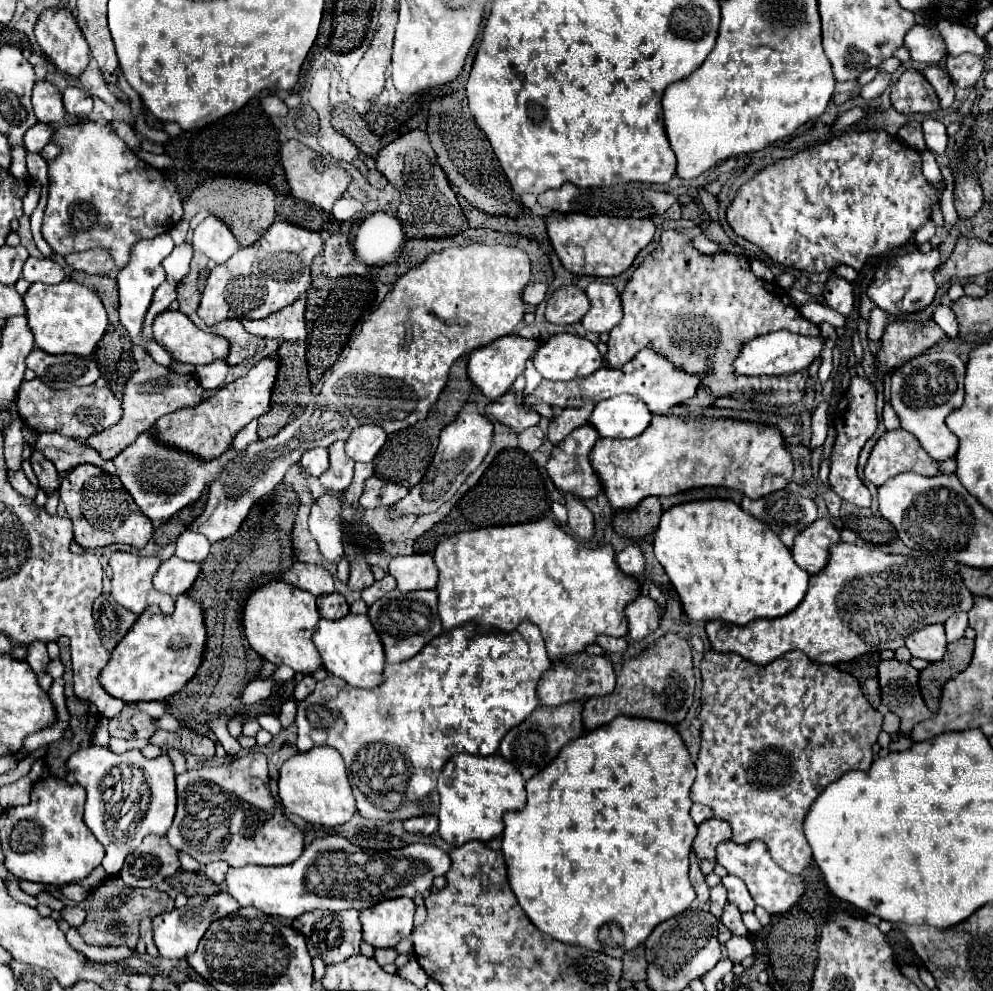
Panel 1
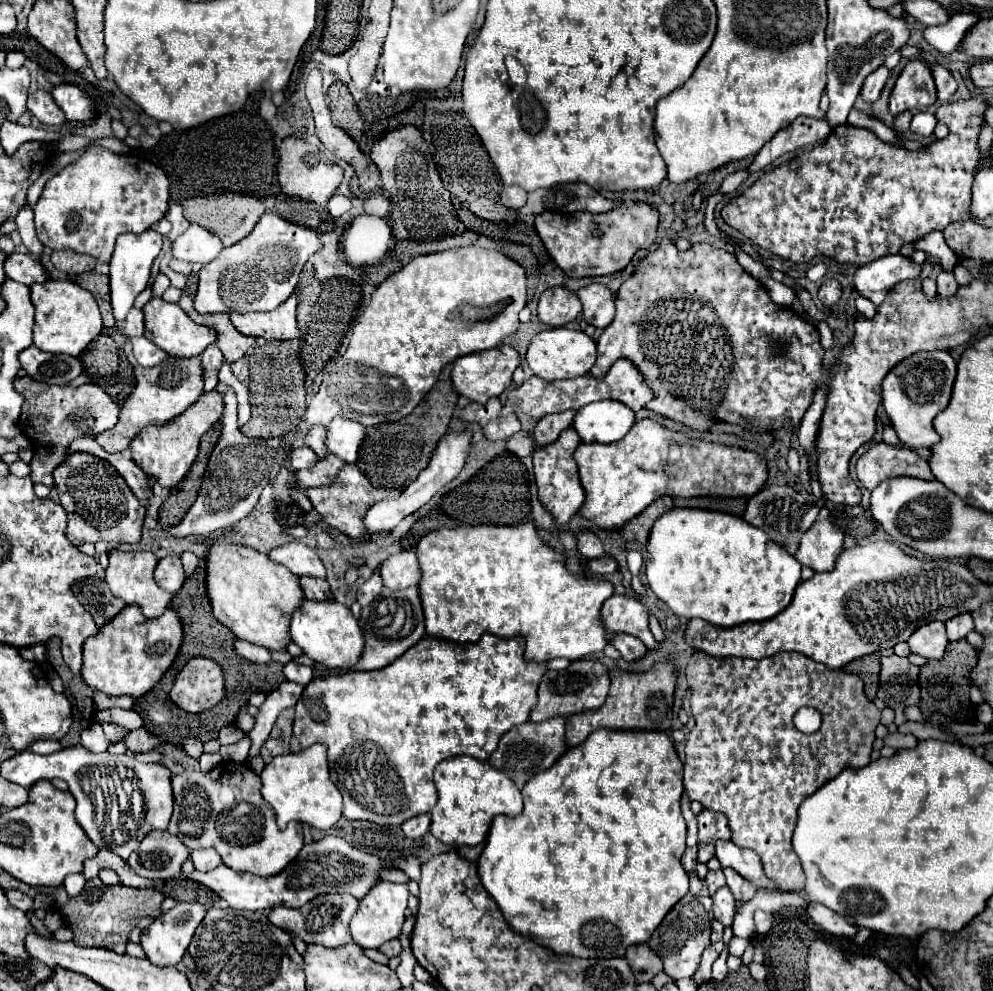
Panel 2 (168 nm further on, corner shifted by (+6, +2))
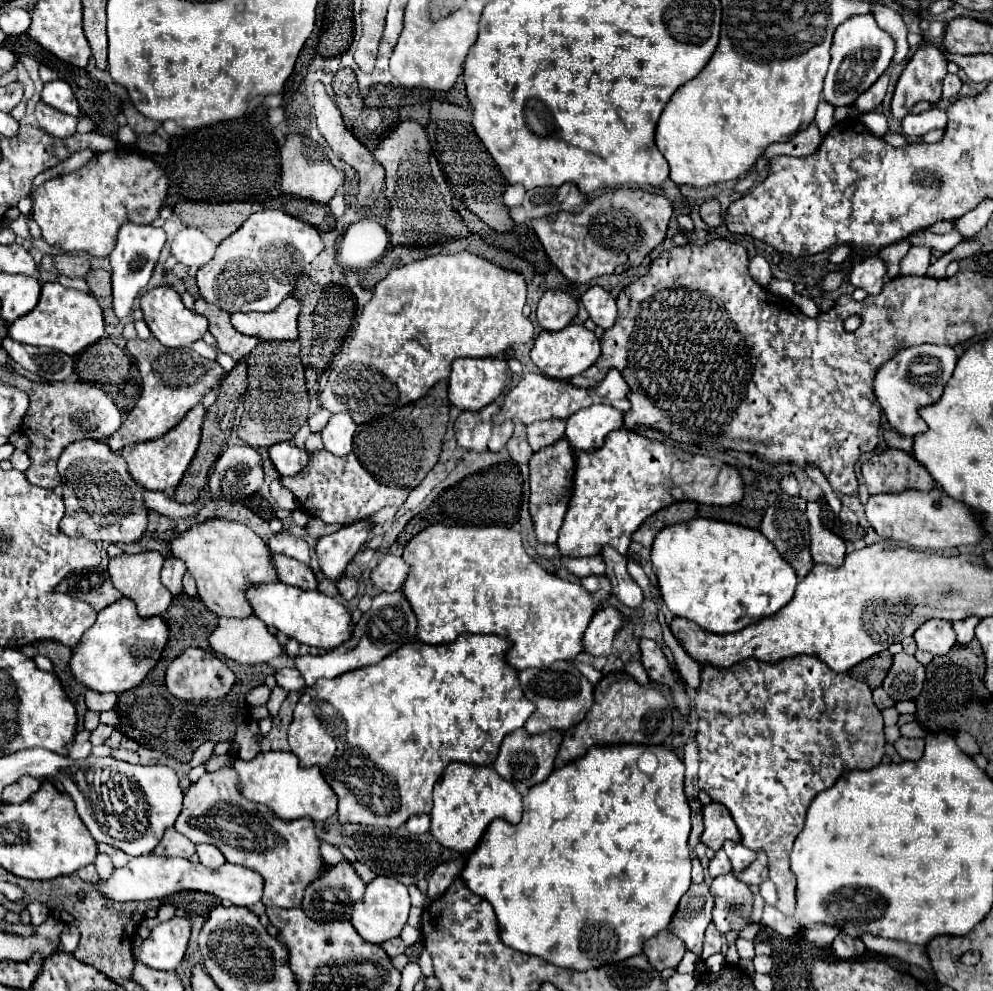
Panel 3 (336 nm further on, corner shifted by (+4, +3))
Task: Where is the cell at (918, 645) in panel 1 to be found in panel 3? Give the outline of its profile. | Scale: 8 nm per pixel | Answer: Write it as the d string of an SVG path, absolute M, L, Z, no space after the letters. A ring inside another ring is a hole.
M931 619L923 623L913 637L917 641L917 649L929 651L931 655L945 655L951 649L951 641L955 641L955 631L951 623Z

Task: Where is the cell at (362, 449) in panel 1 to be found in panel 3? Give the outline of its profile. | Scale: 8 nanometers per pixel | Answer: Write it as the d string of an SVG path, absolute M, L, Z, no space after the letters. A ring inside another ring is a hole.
M335 413L323 429L323 445L333 455L345 457L353 449L353 435L357 431L349 413Z

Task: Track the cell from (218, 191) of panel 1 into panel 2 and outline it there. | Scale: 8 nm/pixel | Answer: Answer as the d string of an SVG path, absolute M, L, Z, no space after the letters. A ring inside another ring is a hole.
M225 192L225 194L211 194L211 196L203 196L203 198L191 198L183 202L183 214L191 224L199 224L203 228L207 228L209 232L213 232L215 236L221 238L223 246L231 246L235 242L239 242L241 238L245 238L257 224L257 220L263 216L265 206L247 194L233 194L233 192Z

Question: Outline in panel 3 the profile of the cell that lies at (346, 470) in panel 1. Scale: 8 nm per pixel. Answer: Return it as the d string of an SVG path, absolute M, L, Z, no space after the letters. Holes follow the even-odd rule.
M317 411L315 415L311 415L309 417L309 429L311 429L311 433L321 433L323 427L327 425L329 417L331 417L329 411Z

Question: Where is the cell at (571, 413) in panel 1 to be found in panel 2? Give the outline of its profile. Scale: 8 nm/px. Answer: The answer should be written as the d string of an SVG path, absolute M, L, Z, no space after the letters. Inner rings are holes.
M573 410L563 412L563 414L543 416L543 418L535 424L535 430L533 430L533 438L535 438L537 446L547 446L547 444L555 442L555 440L559 438L559 434L561 434L565 428L571 426L573 416L575 416Z

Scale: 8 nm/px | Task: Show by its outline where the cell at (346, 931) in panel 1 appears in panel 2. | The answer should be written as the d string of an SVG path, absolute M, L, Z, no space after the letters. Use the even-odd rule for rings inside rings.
M335 892L335 894L321 894L313 898L311 902L303 904L301 908L271 908L269 922L299 936L303 942L315 942L323 946L341 946L343 942L351 942L349 934L349 920L355 914L359 906L359 900L353 894L347 892Z

